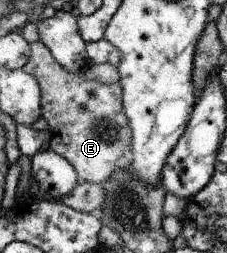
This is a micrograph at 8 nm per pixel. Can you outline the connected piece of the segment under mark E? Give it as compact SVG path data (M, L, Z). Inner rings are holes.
M41 40L30 43L30 49L30 57L23 70L32 75L40 86L40 109L52 133L49 147L74 167L80 181L96 184L106 181L116 169L116 165L127 156L132 139L130 124L122 107L120 82L108 85L84 79L83 67L73 71L67 70L52 57L48 47Z

